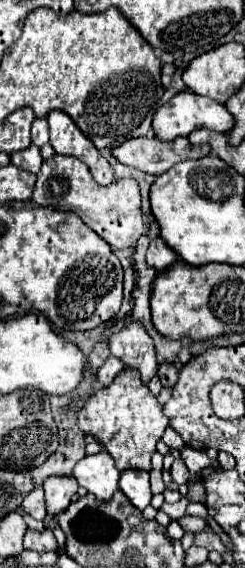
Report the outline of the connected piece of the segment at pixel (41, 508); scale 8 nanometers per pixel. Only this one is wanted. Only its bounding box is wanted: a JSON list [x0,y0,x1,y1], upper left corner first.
[22,486,46,520]

